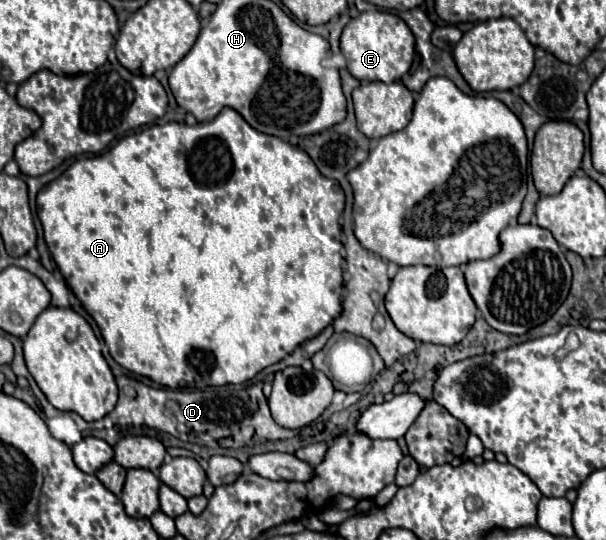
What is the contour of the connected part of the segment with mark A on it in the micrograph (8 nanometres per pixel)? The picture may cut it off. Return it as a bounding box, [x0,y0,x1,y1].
[37,108,345,388]

